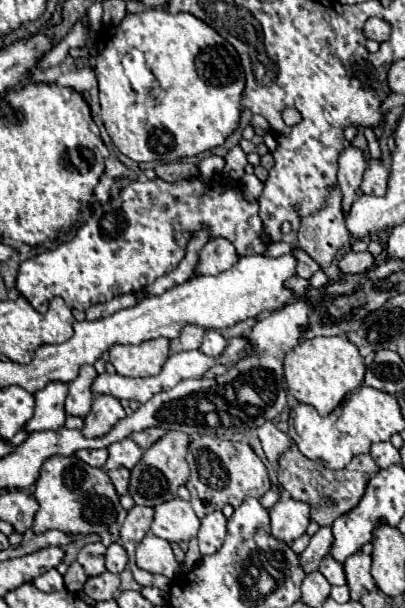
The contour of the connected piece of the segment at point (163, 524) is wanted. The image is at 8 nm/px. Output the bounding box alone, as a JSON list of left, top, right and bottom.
[152,498,200,542]

